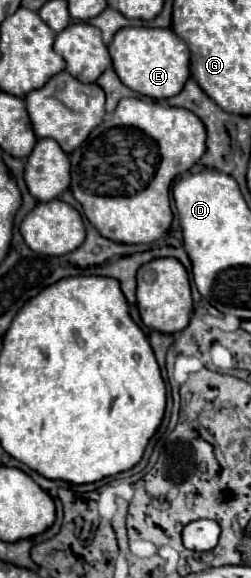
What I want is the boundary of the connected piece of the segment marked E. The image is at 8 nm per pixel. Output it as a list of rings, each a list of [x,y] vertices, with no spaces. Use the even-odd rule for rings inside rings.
[[[122,28],[116,32],[108,50],[118,78],[142,96],[154,100],[176,96],[190,78],[190,50],[170,28]]]

